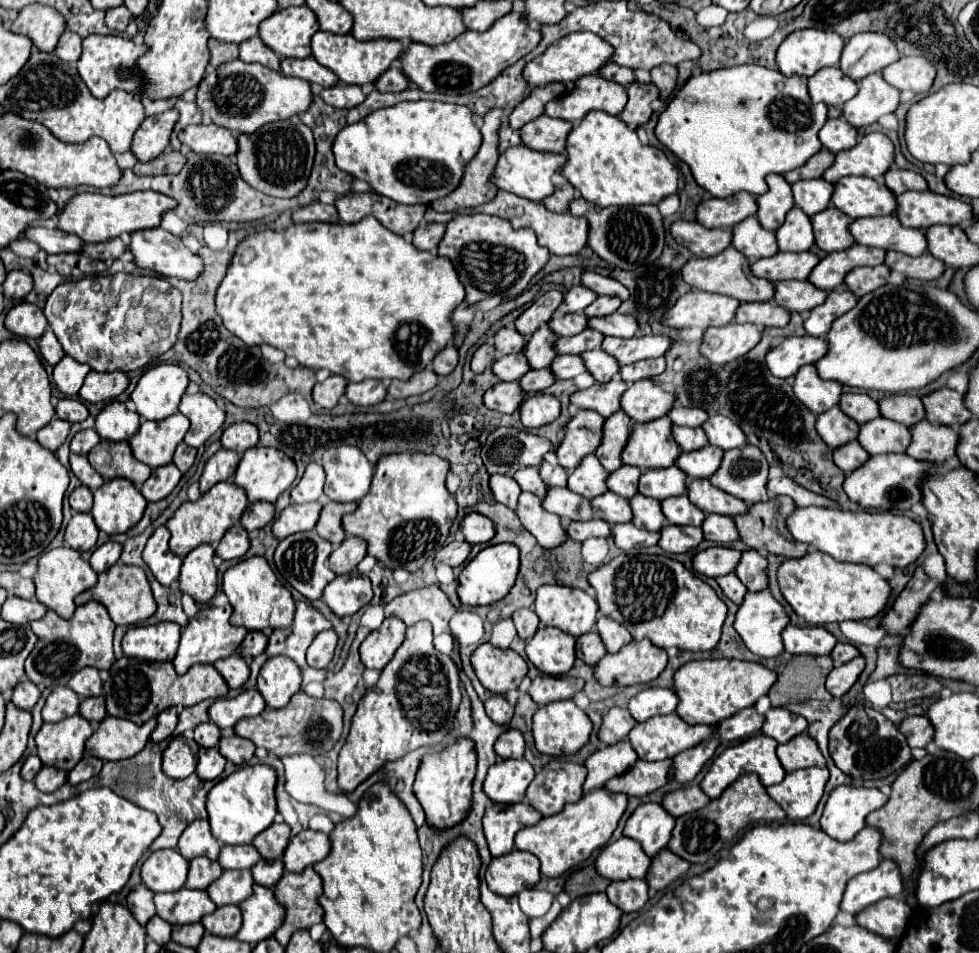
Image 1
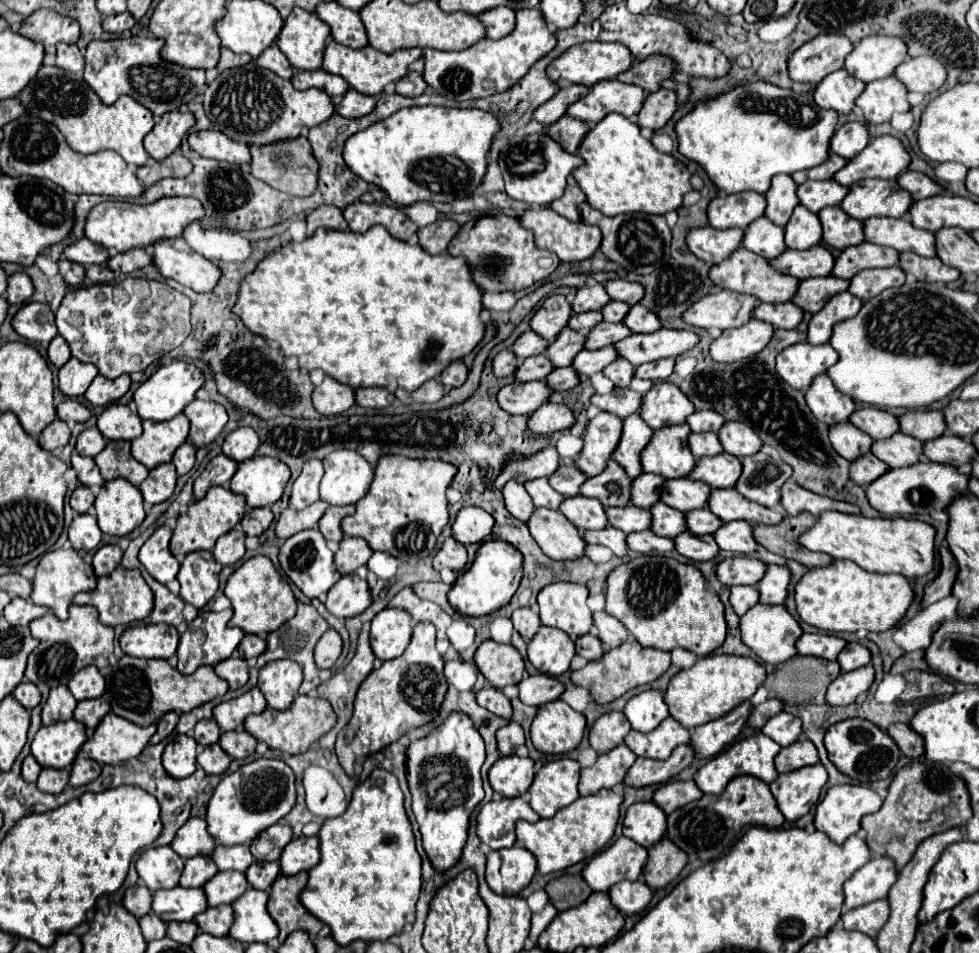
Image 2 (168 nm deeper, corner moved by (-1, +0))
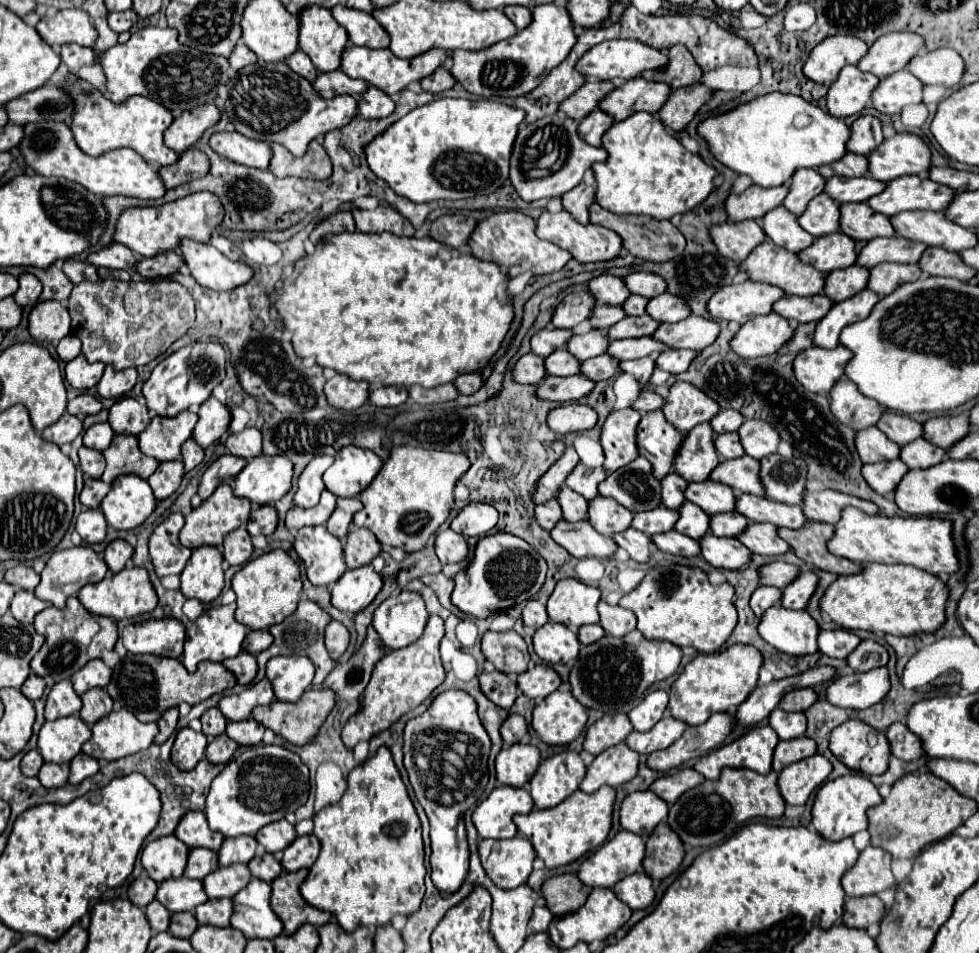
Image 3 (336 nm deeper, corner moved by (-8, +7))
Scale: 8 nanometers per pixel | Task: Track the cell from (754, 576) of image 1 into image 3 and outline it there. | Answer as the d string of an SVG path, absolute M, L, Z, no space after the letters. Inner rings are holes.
M803 570L803 574L799 574L799 578L795 578L795 582L787 586L787 590L783 592L781 606L787 610L805 610L817 584L819 584L817 574Z

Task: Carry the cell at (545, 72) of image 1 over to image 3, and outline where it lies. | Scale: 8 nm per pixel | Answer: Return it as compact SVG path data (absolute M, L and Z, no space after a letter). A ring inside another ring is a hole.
M607 40L607 42L601 42L599 46L593 46L579 60L579 72L591 80L631 80L641 76L645 70L663 68L667 62L669 58L663 50L641 44L639 40Z

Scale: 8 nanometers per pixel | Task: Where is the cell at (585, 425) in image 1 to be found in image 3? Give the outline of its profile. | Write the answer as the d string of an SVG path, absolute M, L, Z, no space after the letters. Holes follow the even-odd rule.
M633 408L615 410L609 414L601 434L601 446L605 452L603 468L607 474L619 470L627 462L633 462L639 456L637 450L637 424L641 414Z

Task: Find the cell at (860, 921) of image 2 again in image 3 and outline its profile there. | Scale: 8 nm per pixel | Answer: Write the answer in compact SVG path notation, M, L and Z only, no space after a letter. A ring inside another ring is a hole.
M877 896L847 898L845 912L843 912L843 924L851 928L867 928L869 924L879 922L883 914L885 914L885 906Z

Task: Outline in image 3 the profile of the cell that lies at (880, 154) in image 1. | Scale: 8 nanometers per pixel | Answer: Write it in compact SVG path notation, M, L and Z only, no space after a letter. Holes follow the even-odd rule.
M895 134L871 152L869 166L869 174L881 182L911 174L927 174L931 168L931 150L915 134Z

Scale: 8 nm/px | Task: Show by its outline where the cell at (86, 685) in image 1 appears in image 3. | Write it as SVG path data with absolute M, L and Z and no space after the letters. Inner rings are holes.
M91 660L87 666L83 666L79 672L73 674L71 682L75 692L81 696L83 692L91 688L105 688L111 680L111 668L103 664L103 660Z

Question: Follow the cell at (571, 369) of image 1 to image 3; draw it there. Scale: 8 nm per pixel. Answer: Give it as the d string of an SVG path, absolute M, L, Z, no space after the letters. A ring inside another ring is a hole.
M643 336L643 338L631 338L631 340L613 340L609 346L609 354L615 354L615 358L619 360L635 360L635 358L643 358L643 356L651 356L651 354L659 354L667 350L667 346L651 336Z

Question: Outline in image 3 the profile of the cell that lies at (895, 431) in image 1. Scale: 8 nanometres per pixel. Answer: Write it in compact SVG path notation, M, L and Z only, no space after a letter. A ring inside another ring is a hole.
M919 438L919 442L911 442L903 446L899 458L909 466L909 470L917 470L917 468L929 468L929 466L939 464L943 456L945 456L945 450Z

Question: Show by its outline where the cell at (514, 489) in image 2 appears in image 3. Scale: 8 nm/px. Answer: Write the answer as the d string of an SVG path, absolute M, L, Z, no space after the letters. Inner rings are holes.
M545 502L545 504L537 504L535 506L535 516L537 516L537 522L545 528L545 530L553 530L555 524L563 518L563 512L561 512L561 506L559 502Z

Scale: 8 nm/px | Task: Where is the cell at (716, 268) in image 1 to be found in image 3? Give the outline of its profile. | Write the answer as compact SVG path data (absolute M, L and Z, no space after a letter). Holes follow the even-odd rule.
M765 242L763 246L757 246L749 254L749 258L743 260L741 266L747 270L751 280L779 286L779 288L783 288L785 294L795 294L795 296L815 296L815 294L819 294L823 290L825 276L827 276L827 274L815 270L813 266L803 264L797 254L793 254L789 250L783 250L781 246L775 246L773 242Z

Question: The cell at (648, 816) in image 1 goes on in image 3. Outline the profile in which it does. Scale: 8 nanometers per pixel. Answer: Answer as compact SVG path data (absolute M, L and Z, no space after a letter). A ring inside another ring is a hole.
M651 790L627 794L619 808L621 828L647 840L647 834L667 818L667 804Z

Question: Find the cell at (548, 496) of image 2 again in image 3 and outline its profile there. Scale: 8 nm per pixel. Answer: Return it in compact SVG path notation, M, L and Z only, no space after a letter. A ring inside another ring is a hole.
M563 486L563 490L559 490L559 504L563 510L563 516L567 522L579 522L579 520L587 520L587 510L589 510L589 502L581 496L575 494L571 488Z

